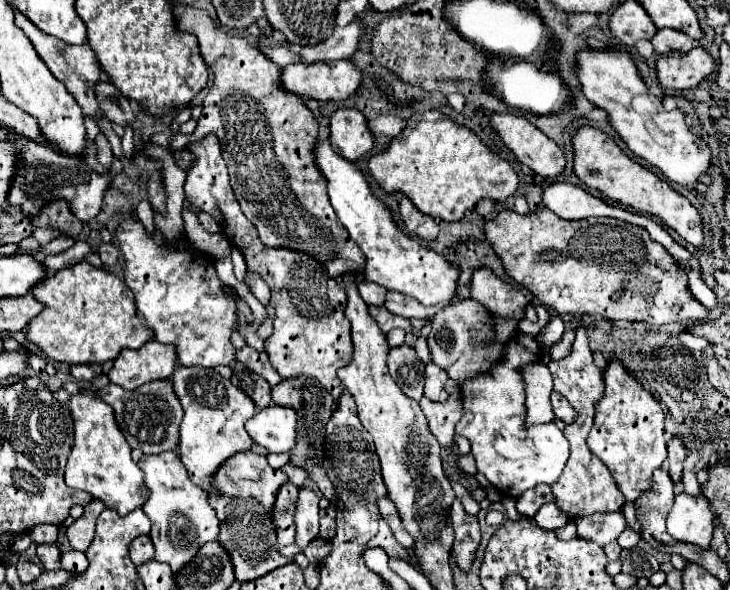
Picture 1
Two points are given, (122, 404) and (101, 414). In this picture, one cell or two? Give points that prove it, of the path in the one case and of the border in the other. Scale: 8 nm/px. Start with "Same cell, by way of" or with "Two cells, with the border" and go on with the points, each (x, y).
Two cells, with the border (97, 392), (97, 395), (105, 403), (108, 403), (108, 406), (112, 407), (119, 429), (123, 432), (127, 443), (129, 443), (132, 449)

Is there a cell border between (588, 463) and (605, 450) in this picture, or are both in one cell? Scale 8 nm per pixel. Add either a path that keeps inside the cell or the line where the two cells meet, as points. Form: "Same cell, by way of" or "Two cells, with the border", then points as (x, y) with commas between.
Two cells, with the border (590, 426), (587, 445), (605, 464), (605, 467), (609, 469), (616, 486), (619, 487), (627, 501)

